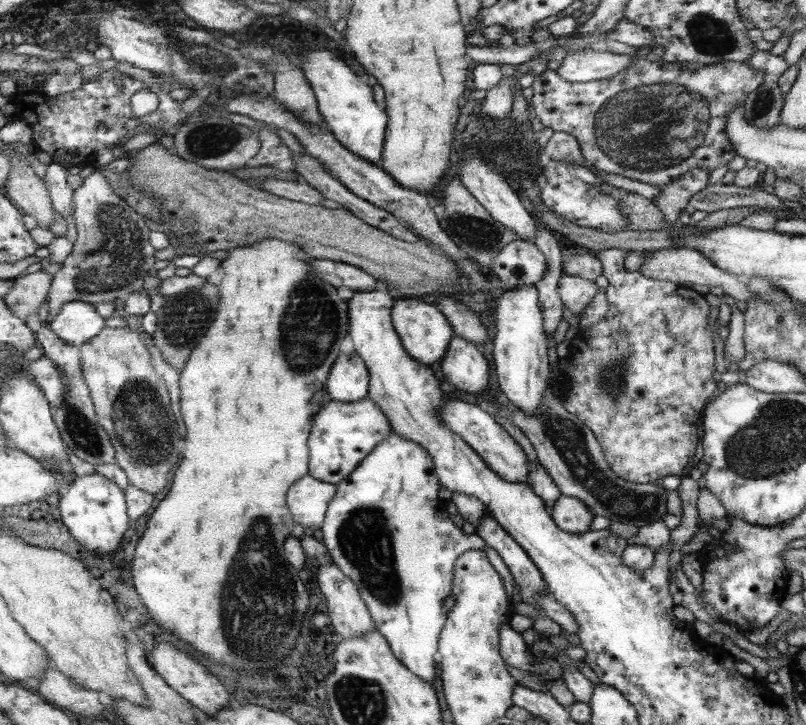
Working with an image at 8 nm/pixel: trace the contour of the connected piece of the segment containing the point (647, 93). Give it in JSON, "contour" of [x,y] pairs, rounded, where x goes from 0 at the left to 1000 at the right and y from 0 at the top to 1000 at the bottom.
{"contour":[[[792,79],[792,84],[779,90],[773,101],[736,113],[705,113],[692,98],[677,95],[663,109],[663,132],[658,142],[660,159],[675,175],[687,182],[703,182],[715,190],[725,221],[734,230],[799,254],[821,257],[859,233],[877,232],[882,237],[914,214],[902,183],[902,159],[916,142],[923,143],[928,131],[942,123],[950,108],[947,97],[913,84],[871,90],[859,97],[819,80]]]}

